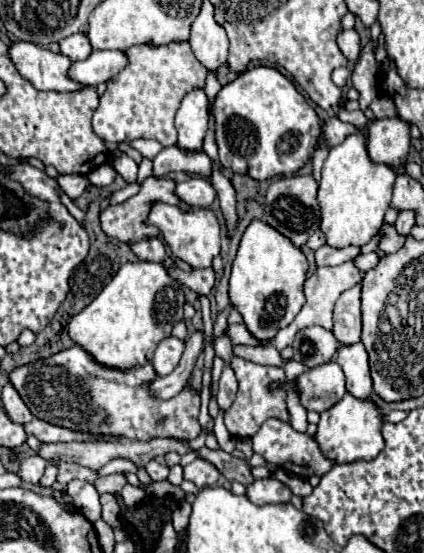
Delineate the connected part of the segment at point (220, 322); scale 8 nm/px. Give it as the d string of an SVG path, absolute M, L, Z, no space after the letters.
M229 309L221 311L219 317L215 319L215 323L213 323L213 339L211 339L211 343L215 343L215 339L225 331L225 327L227 327L227 315L229 315Z

